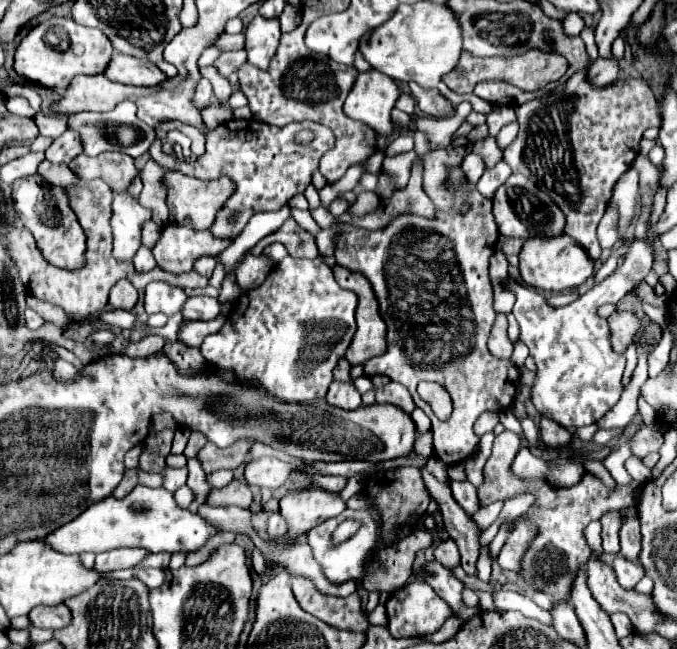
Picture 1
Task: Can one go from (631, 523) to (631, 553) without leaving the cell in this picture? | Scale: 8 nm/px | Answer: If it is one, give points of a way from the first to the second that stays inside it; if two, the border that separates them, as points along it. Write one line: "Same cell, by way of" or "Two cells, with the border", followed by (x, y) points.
Same cell, by way of (625, 541)

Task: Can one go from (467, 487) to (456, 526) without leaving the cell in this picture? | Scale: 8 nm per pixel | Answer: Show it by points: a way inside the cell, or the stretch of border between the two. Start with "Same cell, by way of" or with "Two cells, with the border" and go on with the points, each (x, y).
Two cells, with the border (450, 485), (453, 498), (455, 498), (457, 504), (459, 504), (459, 506), (461, 506), (461, 508), (465, 510), (465, 512), (470, 517), (472, 517)

